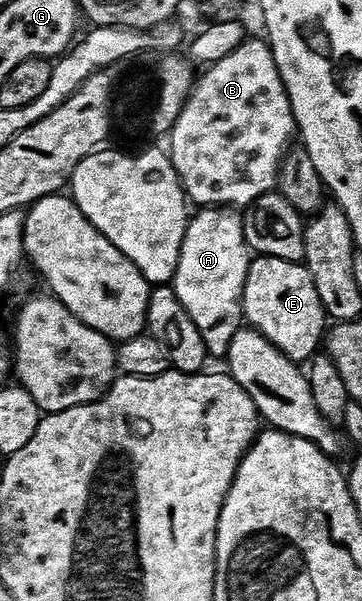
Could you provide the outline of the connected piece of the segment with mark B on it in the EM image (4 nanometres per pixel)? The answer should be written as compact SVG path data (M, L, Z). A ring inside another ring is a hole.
M244 38L243 43L237 45L237 49L233 49L231 53L225 53L225 57L221 57L221 61L204 66L202 71L203 76L200 79L198 76L192 82L191 94L183 102L181 113L177 113L177 121L170 129L169 140L171 139L171 147L169 146L169 154L171 156L171 164L181 181L184 195L187 196L192 204L199 203L195 205L198 205L200 208L234 207L236 209L245 209L257 197L268 195L270 191L276 190L279 181L279 163L283 159L283 154L286 153L288 147L292 146L293 140L297 135L291 102L287 96L285 85L281 81L281 73L277 69L277 61L273 61L271 46L262 38Z

